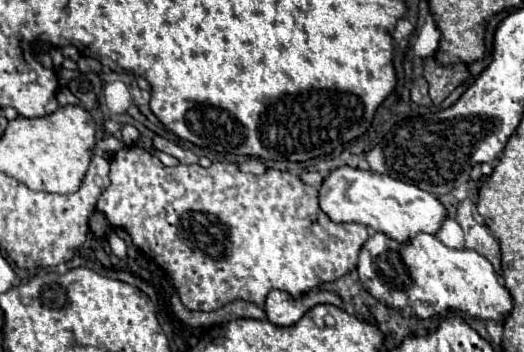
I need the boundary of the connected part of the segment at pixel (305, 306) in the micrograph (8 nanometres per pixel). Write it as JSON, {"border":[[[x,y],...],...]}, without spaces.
{"border":[[[272,290],[266,298],[266,314],[268,320],[276,326],[290,326],[294,322],[298,322],[304,312],[308,312],[312,306],[316,304],[334,304],[334,306],[344,306],[344,300],[336,294],[336,292],[306,292],[298,298],[280,292],[280,290]]]}

